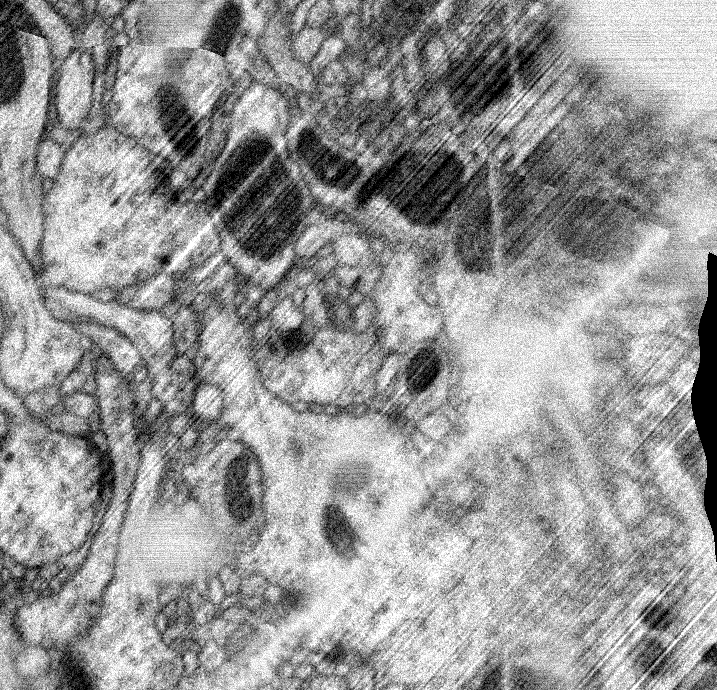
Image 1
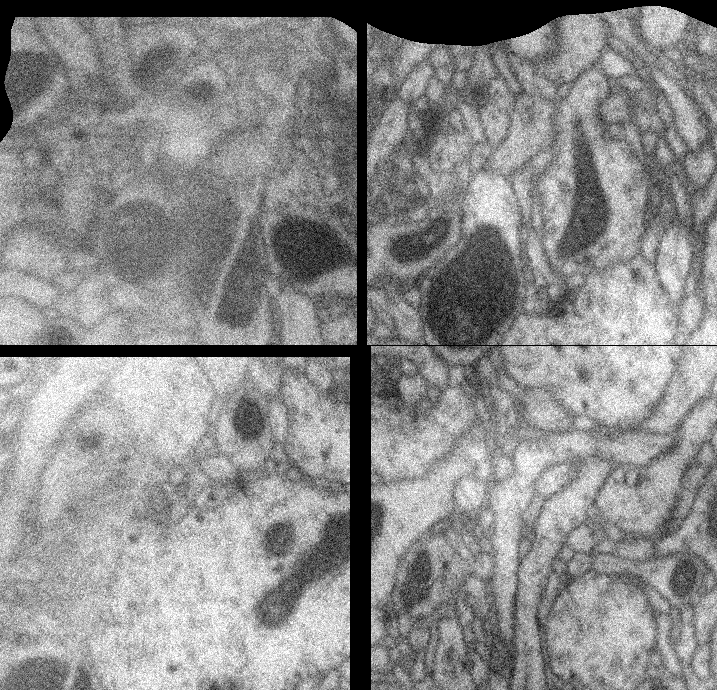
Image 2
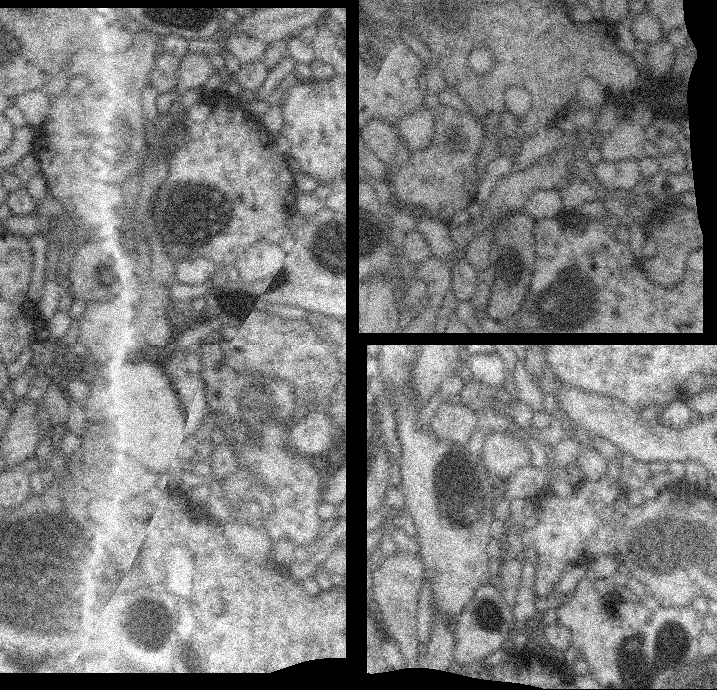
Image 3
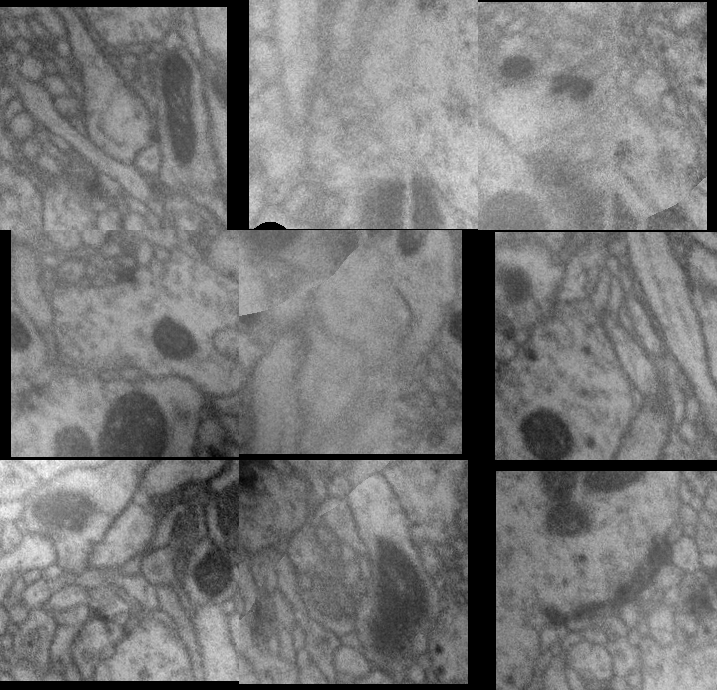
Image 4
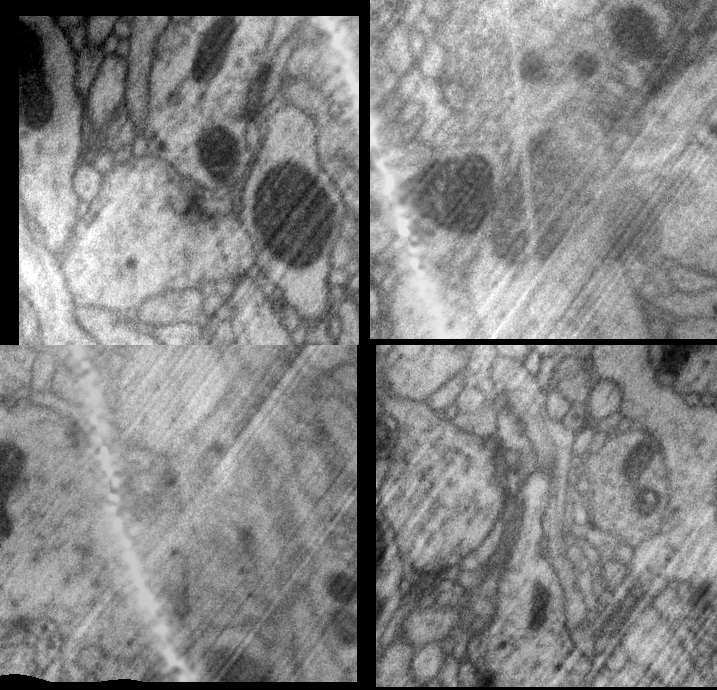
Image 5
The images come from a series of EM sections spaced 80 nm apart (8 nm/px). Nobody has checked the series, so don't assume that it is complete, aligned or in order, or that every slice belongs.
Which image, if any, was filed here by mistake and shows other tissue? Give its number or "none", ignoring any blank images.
3

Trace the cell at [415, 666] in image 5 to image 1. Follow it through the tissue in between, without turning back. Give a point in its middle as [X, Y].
[31, 661]

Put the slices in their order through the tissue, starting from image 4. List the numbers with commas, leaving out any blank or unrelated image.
4, 2, 1, 5

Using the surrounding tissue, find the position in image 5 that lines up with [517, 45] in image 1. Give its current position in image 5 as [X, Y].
[517, 41]

